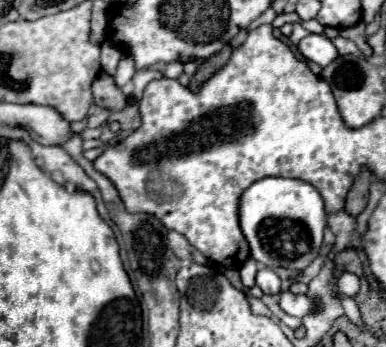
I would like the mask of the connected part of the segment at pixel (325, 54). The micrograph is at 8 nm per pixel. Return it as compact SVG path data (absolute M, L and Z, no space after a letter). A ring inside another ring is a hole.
M308 34L306 38L300 40L298 50L306 60L312 60L322 68L328 66L338 56L338 50L324 34Z

